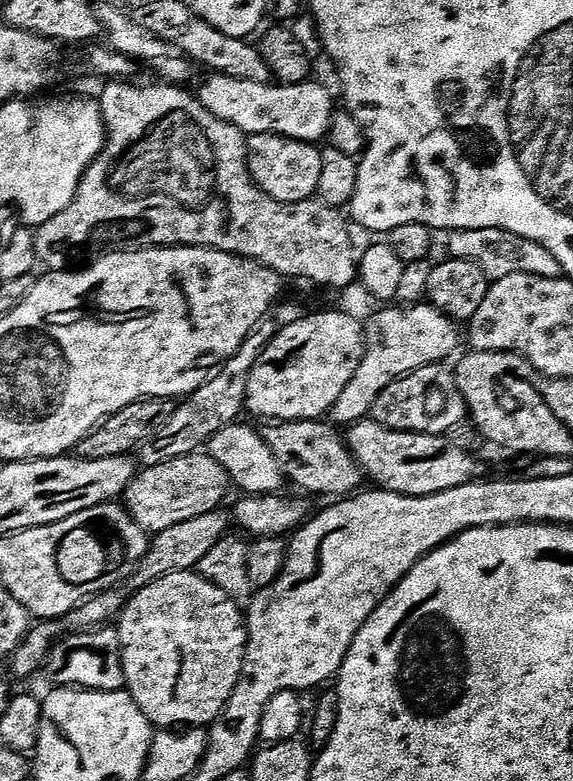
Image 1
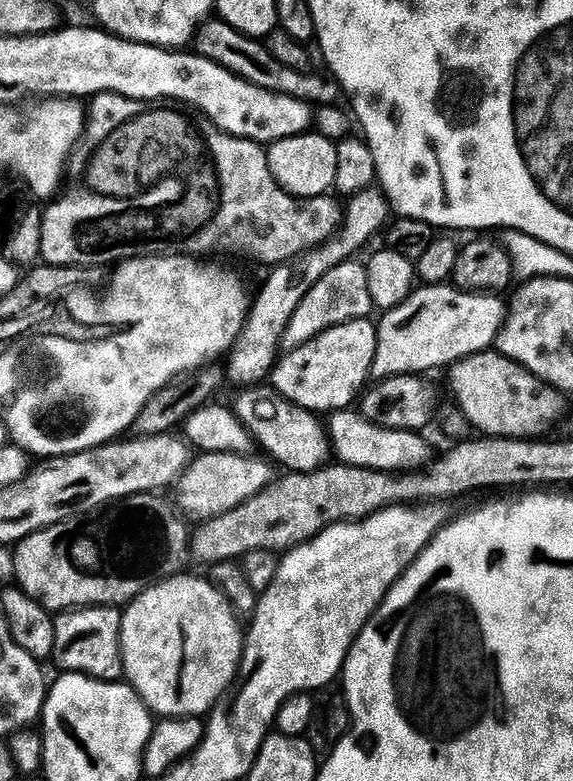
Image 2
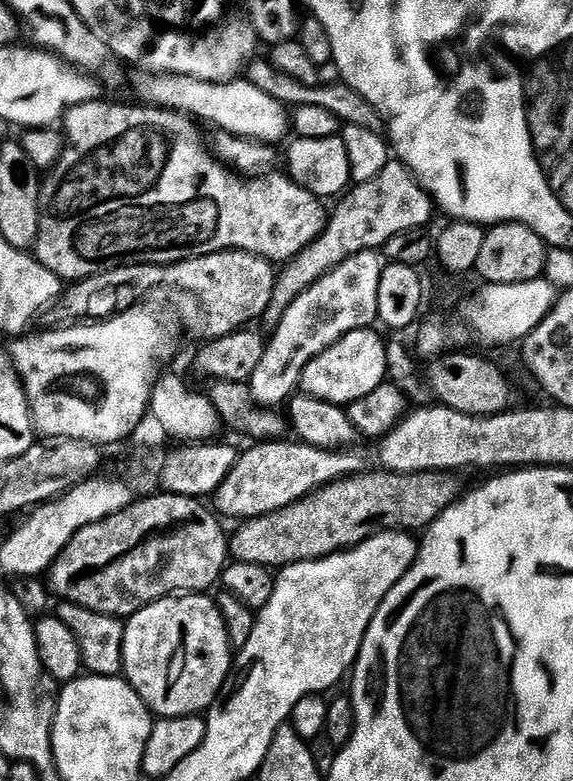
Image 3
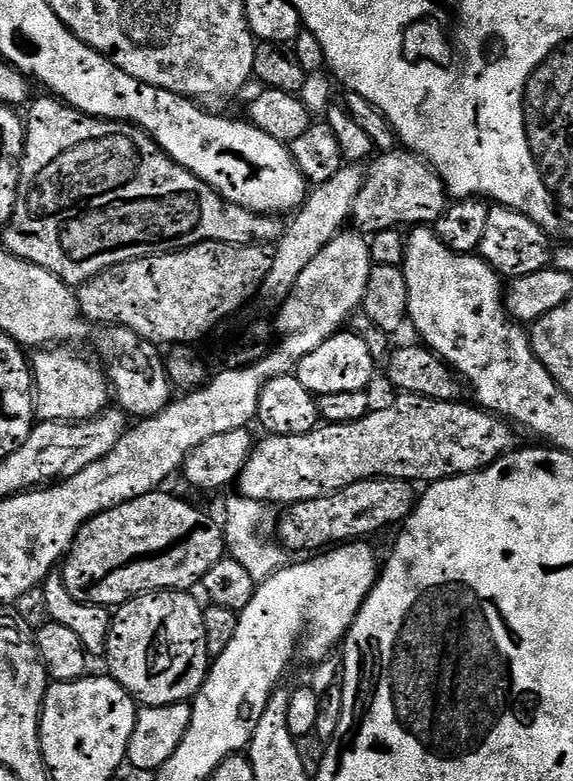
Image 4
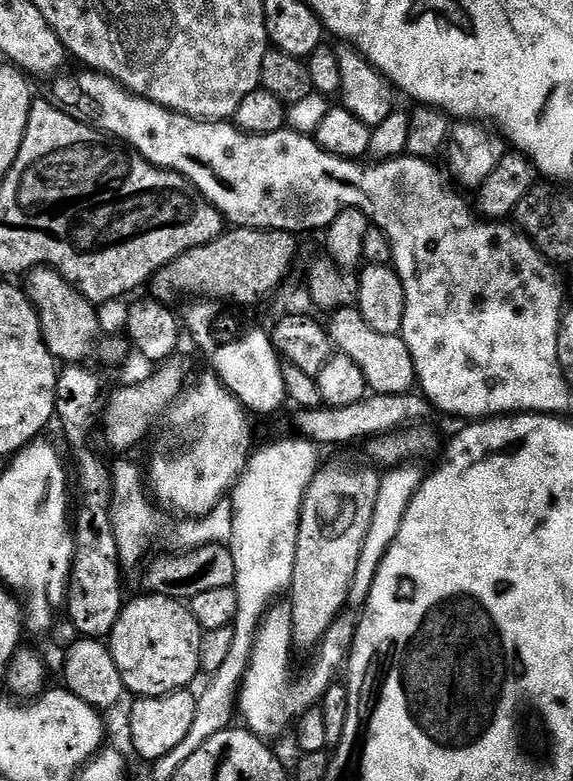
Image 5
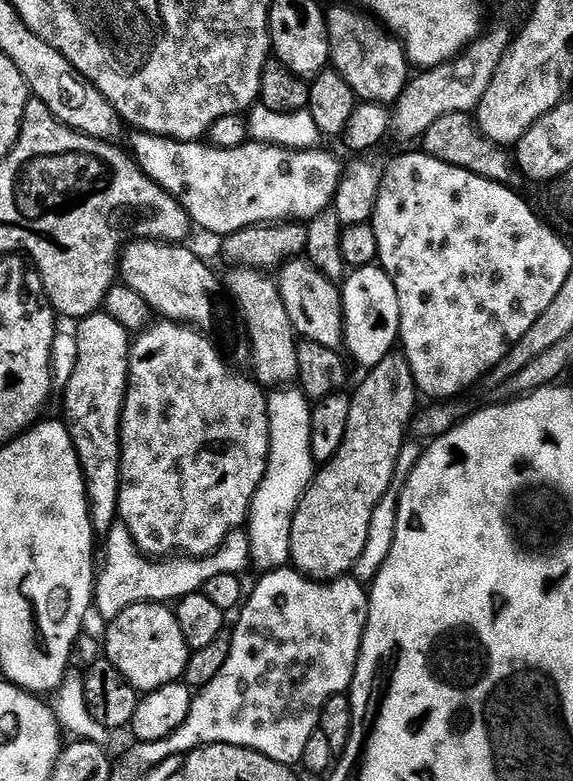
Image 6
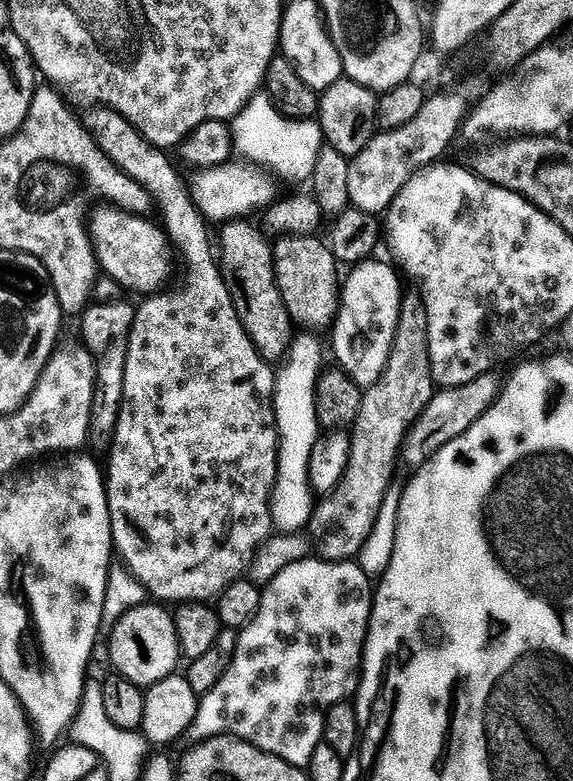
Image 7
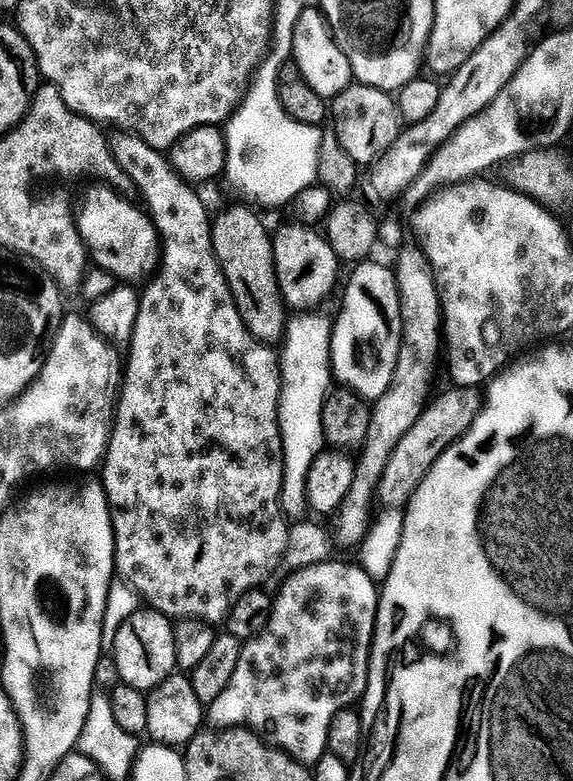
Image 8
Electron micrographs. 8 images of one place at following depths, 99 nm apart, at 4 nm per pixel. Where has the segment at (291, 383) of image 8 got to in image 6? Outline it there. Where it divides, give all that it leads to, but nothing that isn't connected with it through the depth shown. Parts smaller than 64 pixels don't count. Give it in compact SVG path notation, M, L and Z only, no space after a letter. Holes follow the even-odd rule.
M296 386L276 390L268 396L268 469L264 481L252 499L246 531L252 548L252 559L261 564L261 569L271 570L289 563L290 534L296 507L312 483L314 461L312 458L312 409L303 391Z

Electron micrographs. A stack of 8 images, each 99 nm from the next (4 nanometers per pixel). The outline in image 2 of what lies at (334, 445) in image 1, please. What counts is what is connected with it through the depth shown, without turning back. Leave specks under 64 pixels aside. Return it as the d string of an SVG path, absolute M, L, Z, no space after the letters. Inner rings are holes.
M266 386L241 389L236 395L232 403L234 415L249 431L253 441L259 447L261 445L275 463L280 462L285 471L310 473L327 465L331 457L331 444L325 425L317 421L315 413L290 403Z

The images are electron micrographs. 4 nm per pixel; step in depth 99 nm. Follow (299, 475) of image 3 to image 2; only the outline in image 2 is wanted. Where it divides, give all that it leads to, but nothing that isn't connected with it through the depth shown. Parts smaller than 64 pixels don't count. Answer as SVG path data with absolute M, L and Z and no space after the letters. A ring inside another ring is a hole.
M205 452L197 455L174 485L177 506L185 512L185 517L193 516L196 522L213 520L242 506L242 502L257 496L274 480L273 465L264 460L259 460L256 454Z

